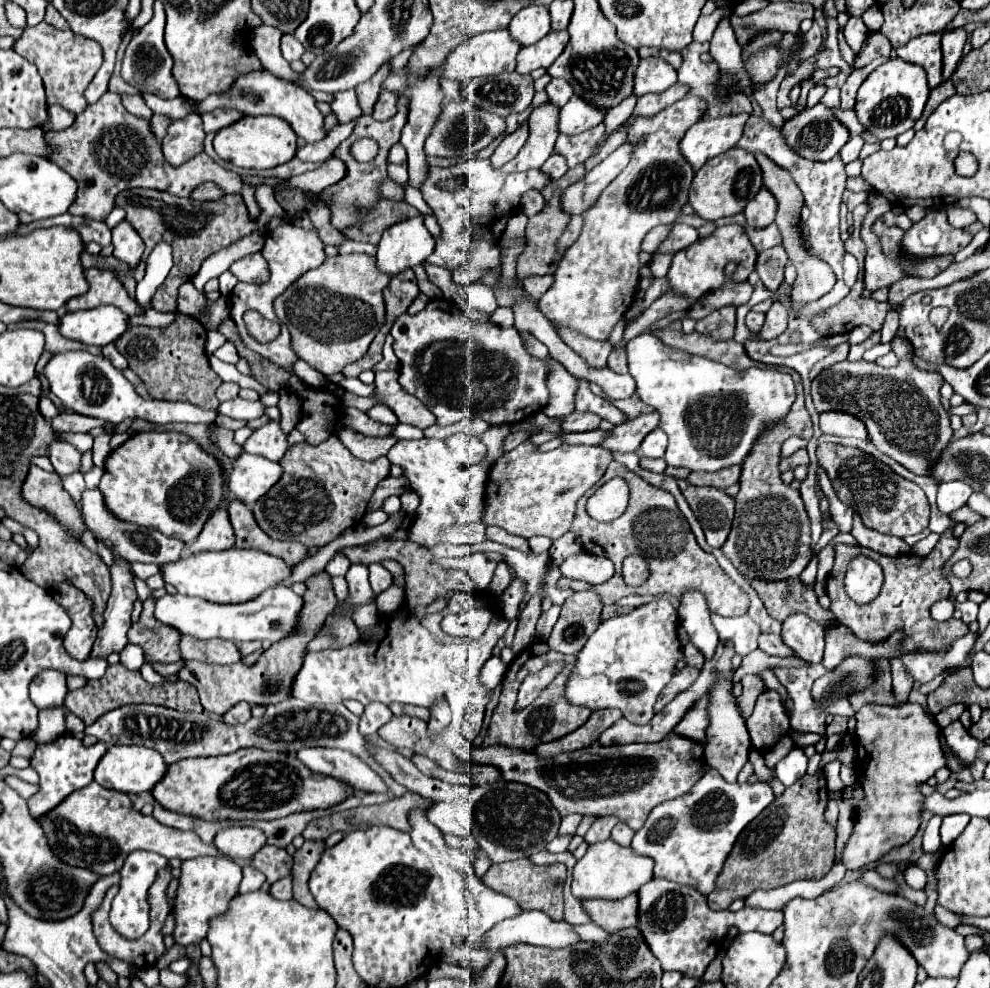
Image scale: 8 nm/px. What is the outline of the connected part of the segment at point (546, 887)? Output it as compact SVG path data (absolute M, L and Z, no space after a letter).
M519 858L515 862L501 862L501 864L493 864L485 876L481 878L491 890L505 894L509 898L513 898L521 910L541 910L547 916L551 916L555 922L563 919L564 901L563 901L563 885L566 879L567 869L563 864L553 864L548 866L537 866L531 864L527 858Z

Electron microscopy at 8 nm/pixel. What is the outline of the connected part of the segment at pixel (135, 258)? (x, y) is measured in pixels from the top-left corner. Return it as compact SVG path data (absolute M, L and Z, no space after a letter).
M121 220L113 230L113 256L131 264L131 268L135 268L139 264L139 258L145 250L145 244L141 240L141 236L131 228L131 224L127 224L127 220Z

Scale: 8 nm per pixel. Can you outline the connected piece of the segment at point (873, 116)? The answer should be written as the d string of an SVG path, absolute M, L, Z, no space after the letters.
M901 58L887 60L879 68L875 68L869 78L861 84L859 94L857 94L857 118L861 124L871 130L879 140L885 138L895 138L903 134L905 130L913 128L913 124L921 118L925 102L929 98L929 84L927 84L927 74L921 66L903 62Z

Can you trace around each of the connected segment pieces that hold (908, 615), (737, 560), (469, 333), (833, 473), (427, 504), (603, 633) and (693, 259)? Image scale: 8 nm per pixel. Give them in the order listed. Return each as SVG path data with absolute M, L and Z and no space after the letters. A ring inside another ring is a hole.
M947 530L939 544L933 548L933 552L925 558L915 556L915 554L907 554L907 556L897 556L897 558L889 558L883 556L875 550L869 548L861 548L861 546L847 546L847 544L837 544L835 546L835 564L827 576L827 596L831 598L831 612L835 614L835 618L839 622L843 622L845 626L849 626L855 636L859 636L861 640L867 642L879 642L885 640L887 636L891 636L893 632L897 632L897 628L901 628L905 632L905 642L903 642L903 650L905 652L913 652L913 650L931 650L937 646L947 646L953 638L965 634L969 628L961 622L961 620L947 620L947 622L937 622L931 618L929 608L941 600L947 598L951 592L951 586L947 584L947 578L943 576L943 564L951 558L951 554L957 548L957 538L953 538L953 532ZM853 556L869 556L873 558L877 564L881 564L883 574L885 574L885 582L881 588L881 594L877 596L877 600L873 600L867 606L859 606L855 604L845 588L843 588L843 578L845 578L845 570L847 564L851 562Z
M791 372L795 380L797 398L791 406L791 412L771 428L763 432L759 438L759 444L751 448L747 454L747 460L741 464L741 476L739 476L739 494L735 496L737 512L733 518L733 528L723 544L723 554L733 562L733 566L747 578L761 578L761 580L785 580L795 578L803 572L803 568L809 564L813 552L811 552L811 536L809 536L809 516L803 508L803 500L799 496L799 490L795 490L789 484L783 484L779 460L781 460L781 444L789 436L799 438L811 438L813 424L809 418L809 412L803 404L803 386L801 376Z
M435 298L429 300L429 304L419 314L405 312L395 320L391 336L395 338L393 350L399 358L399 384L405 388L405 392L417 396L435 414L439 426L455 424L471 416L479 416L491 426L515 424L543 410L549 400L549 362L531 356L515 328L501 328L495 324L473 324L467 316L455 310L451 300Z
M819 444L817 460L819 466L825 468L837 498L843 504L863 512L859 516L867 528L897 538L919 534L927 528L929 504L925 492L917 484L891 472L891 468L881 460L875 460L875 456L859 452L859 448L849 448L841 444Z
M421 438L421 440L399 440L399 442L395 444L395 448L391 448L391 450L387 452L387 460L389 460L391 464L395 464L395 466L399 466L399 468L403 470L403 476L405 476L405 478L407 478L407 480L411 482L411 490L413 490L413 492L415 492L415 494L419 496L419 500L421 500L421 504L419 504L419 508L417 508L417 516L415 516L415 520L413 520L413 524L411 524L411 526L409 526L409 530L407 530L407 532L409 532L409 534L407 534L407 540L411 540L411 542L415 542L415 544L421 544L421 546L425 546L425 548L435 548L435 546L441 546L441 532L443 532L445 528L449 528L449 526L457 526L457 524L469 524L469 522L474 522L473 527L472 527L473 529L467 530L467 536L465 536L465 540L475 540L475 542L473 542L473 544L468 544L468 545L474 545L474 544L481 543L487 540L486 531L485 531L485 534L483 534L483 532L481 532L481 528L479 528L479 526L475 526L475 524L481 524L481 526L485 526L481 520L481 517L484 512L484 503L481 504L481 502L483 502L483 492L485 492L485 484L487 484L487 474L485 474L485 470L483 470L483 466L471 466L471 464L467 464L467 462L463 464L463 462L461 462L461 460L459 460L459 458L457 458L457 456L455 456L455 454L453 454L453 452L451 452L449 448L447 448L447 446L445 446L445 442L443 442L443 440L435 440L435 438Z
M657 598L629 614L609 618L577 654L577 664L565 684L567 700L589 710L619 708L633 724L647 724L659 692L673 678L677 664L683 664L683 646L677 638L677 610L667 598Z
M739 224L719 226L707 238L699 238L689 248L677 252L675 258L673 258L673 264L669 268L667 278L669 278L669 282L673 286L673 290L681 292L683 296L687 296L691 300L691 304L693 304L703 294L707 294L709 290L715 290L715 288L723 286L723 282L725 282L723 268L725 268L727 262L737 262L737 266L739 266L737 268L737 278L739 280L747 280L747 276L755 270L757 252L755 252L745 228L739 226Z

